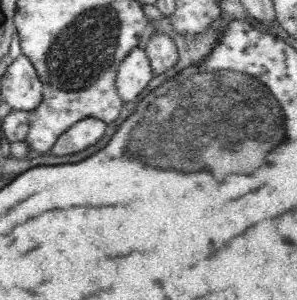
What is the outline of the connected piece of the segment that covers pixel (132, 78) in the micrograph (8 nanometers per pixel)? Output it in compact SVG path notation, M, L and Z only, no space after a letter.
M135 47L119 64L116 87L123 102L138 97L152 80L154 74L146 52Z

